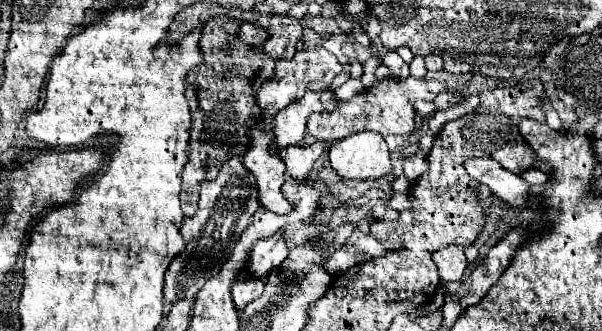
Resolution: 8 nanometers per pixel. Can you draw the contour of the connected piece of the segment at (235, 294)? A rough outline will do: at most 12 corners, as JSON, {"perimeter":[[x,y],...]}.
{"perimeter":[[242,281],[232,285],[232,299],[242,311],[252,299],[262,295],[262,281]]}

